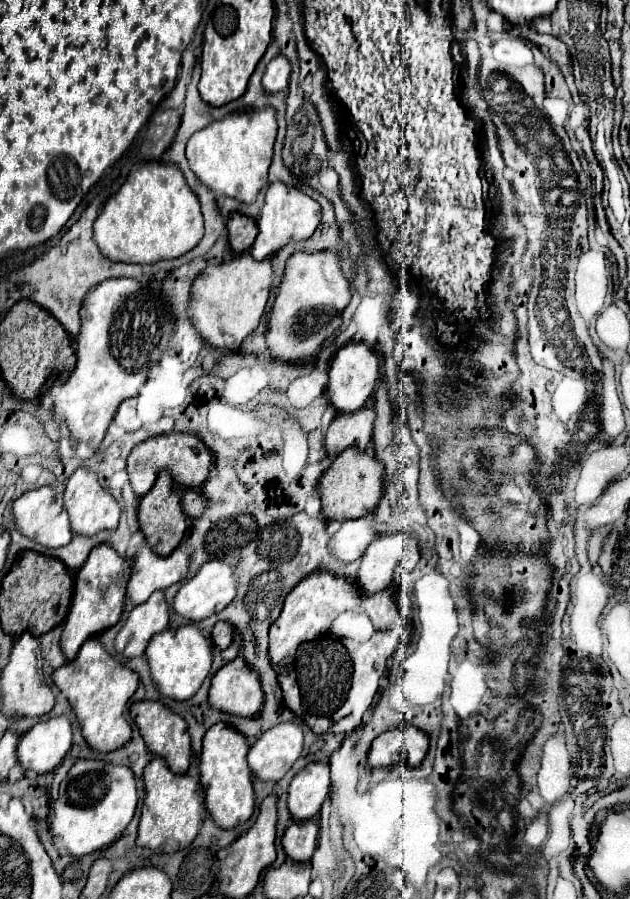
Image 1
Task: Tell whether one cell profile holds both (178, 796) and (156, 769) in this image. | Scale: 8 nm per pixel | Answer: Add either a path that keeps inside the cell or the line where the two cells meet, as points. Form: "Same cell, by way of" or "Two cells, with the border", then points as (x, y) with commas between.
Same cell, by way of (155, 782)

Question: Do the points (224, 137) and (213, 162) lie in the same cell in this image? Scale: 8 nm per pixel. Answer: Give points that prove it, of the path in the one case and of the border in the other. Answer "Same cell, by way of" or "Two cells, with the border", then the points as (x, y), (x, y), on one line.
Same cell, by way of (219, 147)

